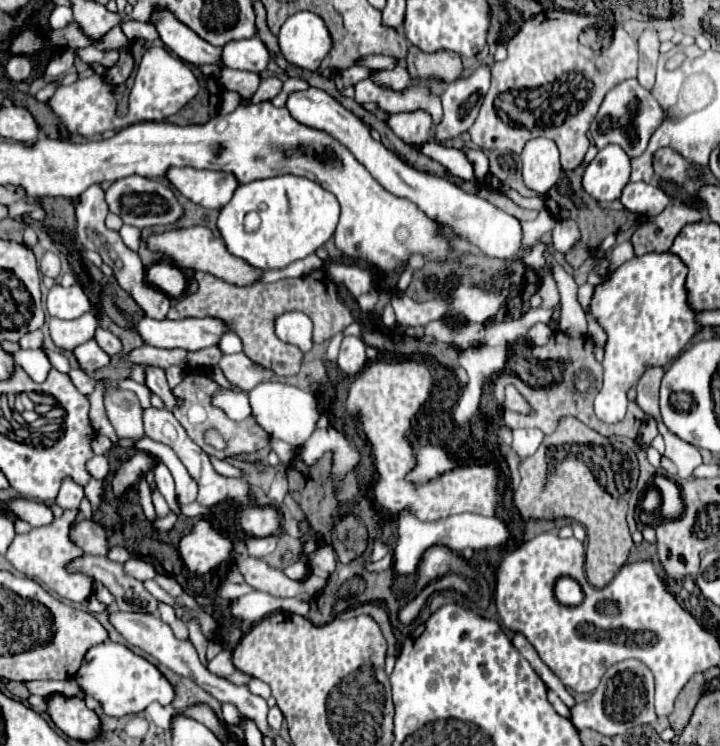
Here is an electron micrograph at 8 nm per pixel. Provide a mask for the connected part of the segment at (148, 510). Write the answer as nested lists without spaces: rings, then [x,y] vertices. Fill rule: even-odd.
[[[141,478],[138,481],[138,499],[140,499],[140,505],[142,505],[142,509],[144,509],[144,515],[150,519],[150,521],[154,521],[154,507],[152,507],[152,501],[150,501],[150,486],[145,480],[145,478]]]

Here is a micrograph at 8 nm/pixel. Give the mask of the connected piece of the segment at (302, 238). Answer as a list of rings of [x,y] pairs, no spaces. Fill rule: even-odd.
[[[278,175],[270,179],[252,181],[240,185],[234,191],[232,201],[220,209],[218,215],[218,231],[226,245],[226,249],[244,259],[248,265],[256,269],[284,269],[292,261],[304,259],[322,247],[334,233],[336,221],[340,215],[340,205],[332,193],[322,189],[316,181],[298,175]],[[248,211],[256,211],[262,219],[260,231],[246,233],[244,231],[244,215]]]

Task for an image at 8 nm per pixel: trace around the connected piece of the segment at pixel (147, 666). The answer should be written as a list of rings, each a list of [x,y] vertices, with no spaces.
[[[104,641],[100,645],[94,645],[86,651],[84,661],[80,669],[76,671],[74,679],[78,681],[78,687],[94,697],[106,715],[112,717],[124,717],[132,713],[144,711],[152,701],[158,701],[162,705],[168,705],[174,699],[174,689],[166,681],[166,677],[144,657],[138,657],[132,653],[126,645]]]

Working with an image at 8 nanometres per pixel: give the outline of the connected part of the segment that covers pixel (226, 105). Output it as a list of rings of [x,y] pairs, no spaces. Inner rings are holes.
[[[224,93],[224,99],[222,99],[222,107],[220,107],[220,113],[232,113],[232,109],[236,109],[240,105],[240,95],[238,93]]]

